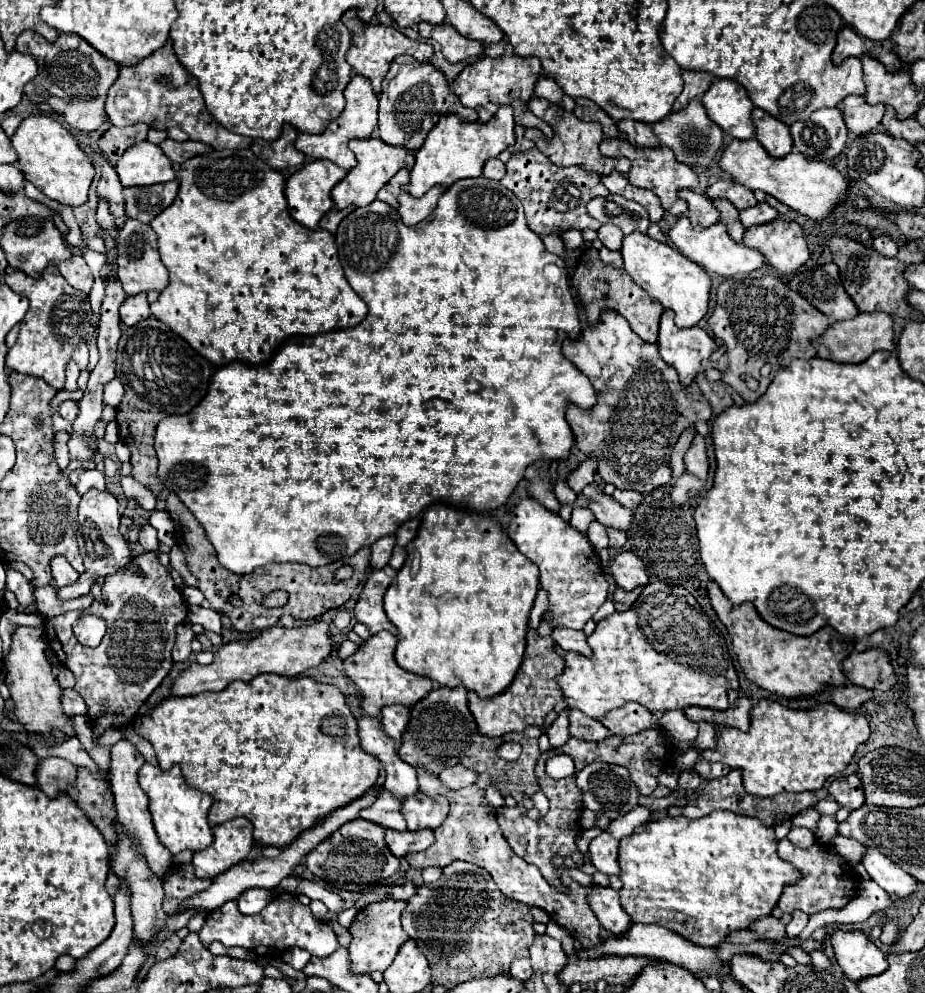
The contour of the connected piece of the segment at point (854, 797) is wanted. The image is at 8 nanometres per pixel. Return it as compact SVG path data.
M857 773L853 775L845 775L845 777L837 777L831 787L829 787L831 797L841 805L841 807L849 807L849 809L857 809L865 803L865 795L863 795L863 787L861 787L861 779Z

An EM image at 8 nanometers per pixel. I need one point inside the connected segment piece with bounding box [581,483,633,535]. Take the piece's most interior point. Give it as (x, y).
(608, 512)

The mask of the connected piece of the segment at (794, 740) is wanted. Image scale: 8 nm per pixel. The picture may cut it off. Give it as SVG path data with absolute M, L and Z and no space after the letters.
M763 699L751 709L751 725L747 733L739 729L731 729L731 727L721 727L715 739L717 747L703 751L703 757L707 761L721 761L731 769L741 769L743 787L747 793L757 797L773 797L785 791L793 791L793 793L819 791L829 777L845 771L857 747L861 743L867 743L867 739L869 739L869 723L865 717L857 713L847 713L831 703L819 705L813 711L795 711L795 709L783 707L777 701Z

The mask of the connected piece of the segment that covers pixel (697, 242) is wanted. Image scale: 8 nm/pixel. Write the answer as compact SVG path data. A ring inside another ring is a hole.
M681 217L669 231L669 239L671 243L687 257L691 259L693 263L701 265L703 269L707 269L709 273L717 273L717 275L723 275L723 277L735 277L739 273L751 273L755 269L759 269L763 263L765 263L765 257L761 251L757 249L751 249L743 243L735 243L725 225L723 223L715 223L715 225L709 225L709 227L693 227L689 223L687 217Z

